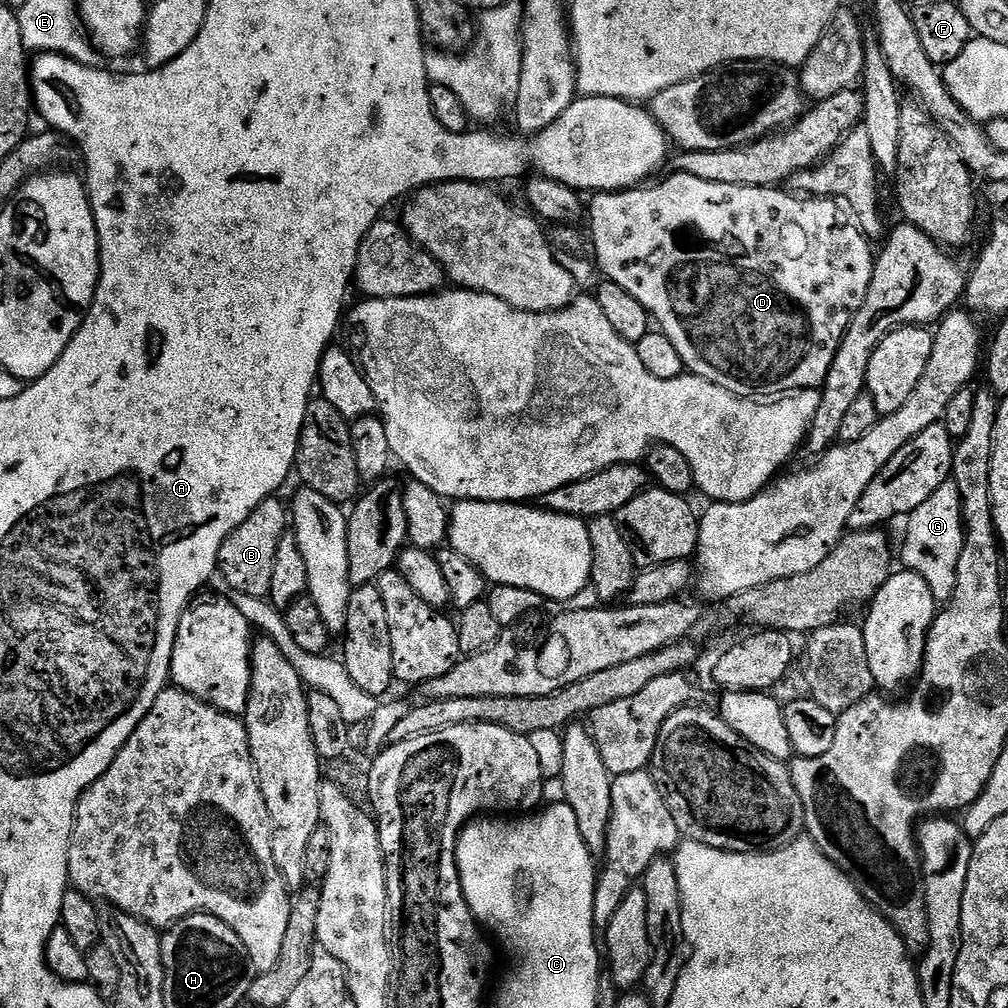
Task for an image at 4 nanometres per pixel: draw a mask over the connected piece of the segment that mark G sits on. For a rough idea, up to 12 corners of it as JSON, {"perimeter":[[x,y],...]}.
{"perimeter":[[957,484],[911,513],[901,565],[938,602],[957,584],[964,545]]}

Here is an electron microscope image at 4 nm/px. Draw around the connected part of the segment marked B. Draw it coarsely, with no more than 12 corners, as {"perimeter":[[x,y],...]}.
{"perimeter":[[280,498],[262,502],[220,551],[219,575],[265,599],[289,528]]}

